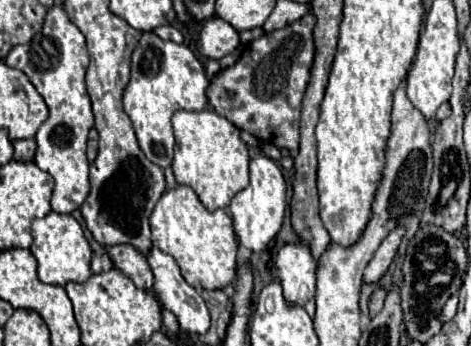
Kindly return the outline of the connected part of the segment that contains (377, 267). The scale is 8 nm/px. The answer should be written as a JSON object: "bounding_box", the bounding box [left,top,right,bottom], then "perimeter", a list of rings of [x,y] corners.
{"bounding_box":[363,227,405,283],"perimeter":[[[399,227],[399,229],[391,231],[391,233],[383,239],[383,243],[381,243],[379,249],[375,251],[373,259],[369,261],[369,265],[367,265],[365,273],[363,273],[363,283],[377,283],[377,281],[385,275],[385,271],[389,269],[395,253],[397,253],[397,249],[399,249],[399,243],[401,243],[403,233],[405,233],[405,229]]]}

